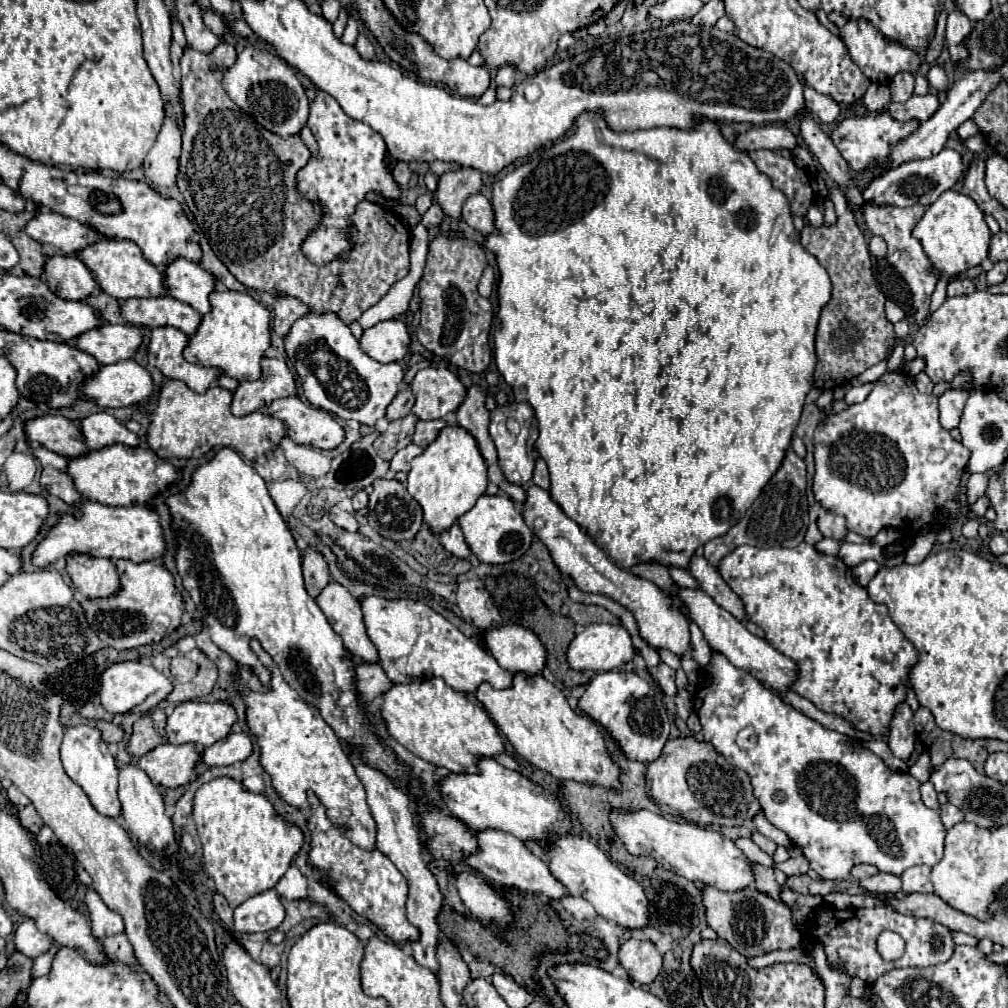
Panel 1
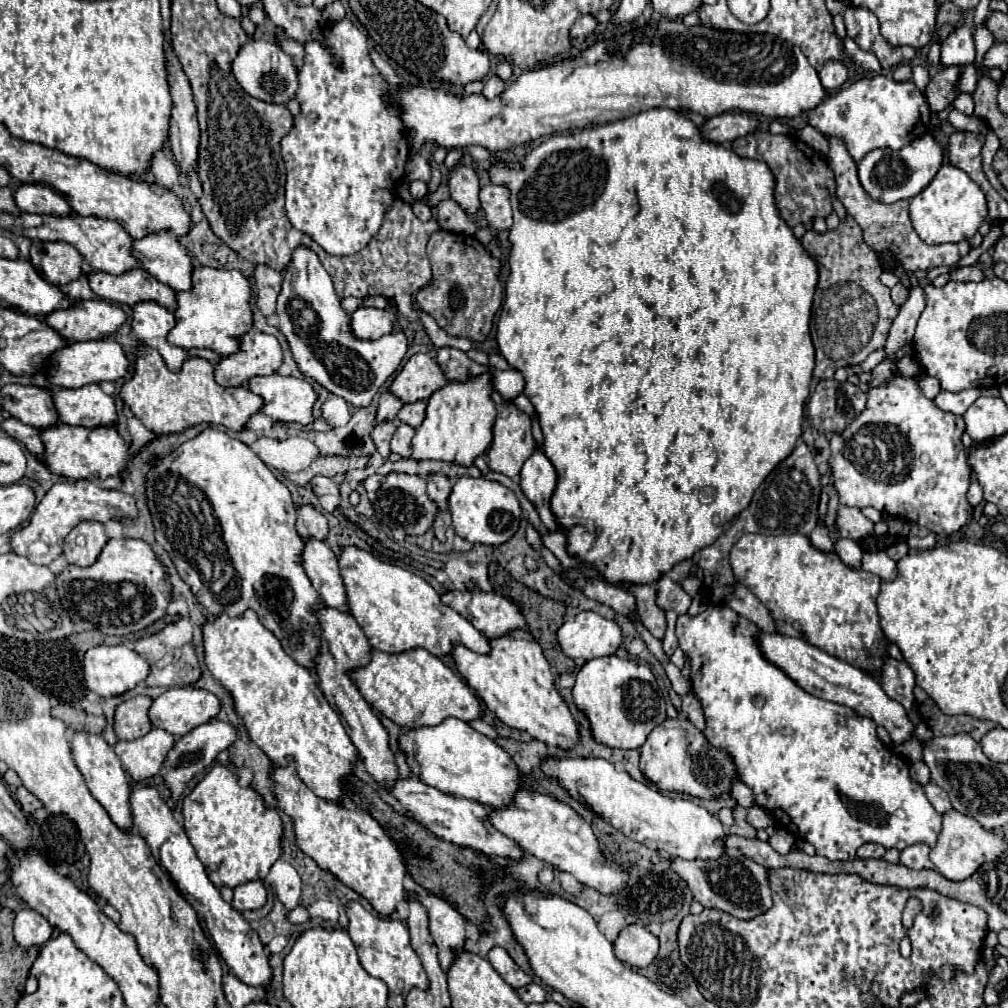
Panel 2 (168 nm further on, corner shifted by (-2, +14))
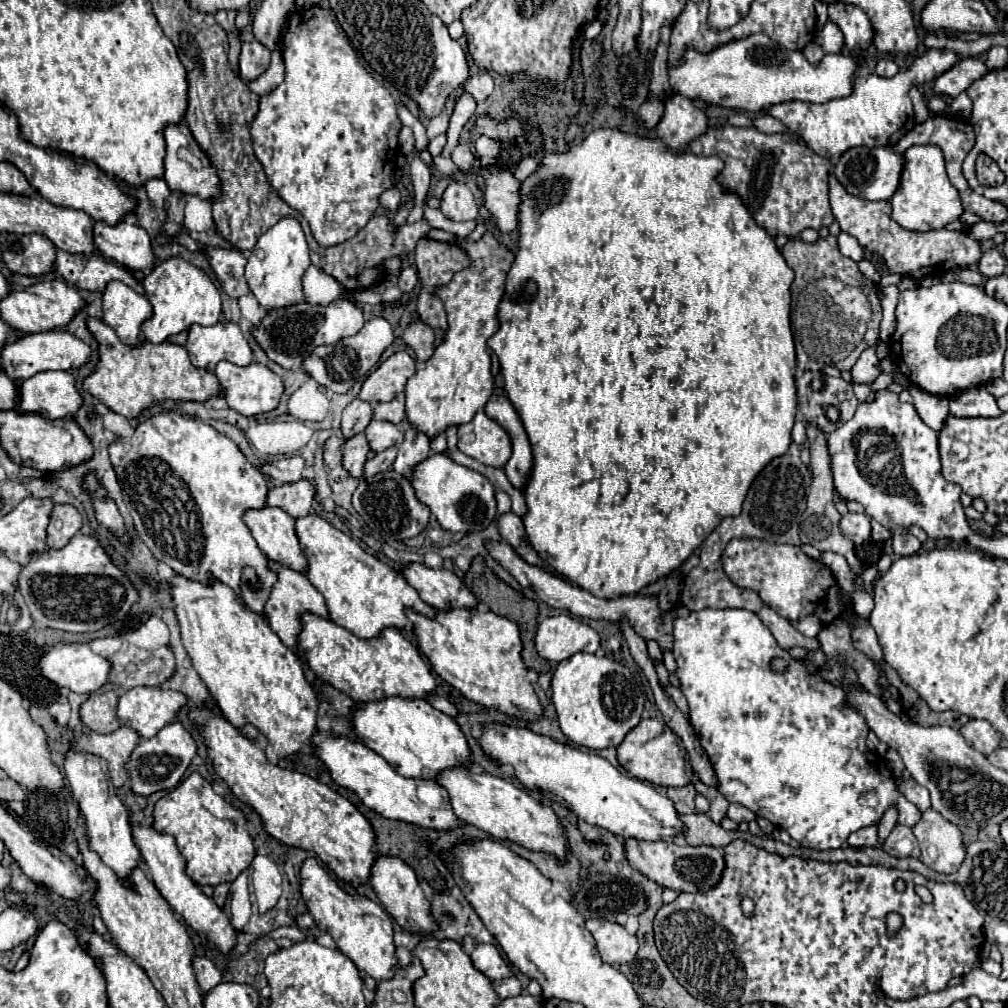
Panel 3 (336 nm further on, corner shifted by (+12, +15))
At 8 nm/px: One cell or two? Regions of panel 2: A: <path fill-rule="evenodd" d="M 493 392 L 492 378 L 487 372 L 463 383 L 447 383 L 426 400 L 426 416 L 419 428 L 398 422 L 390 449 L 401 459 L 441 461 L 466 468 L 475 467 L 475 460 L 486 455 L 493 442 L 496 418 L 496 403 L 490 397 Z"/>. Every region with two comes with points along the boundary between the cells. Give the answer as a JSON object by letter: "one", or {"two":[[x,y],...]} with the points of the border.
{"A":{"two":[[416,429],[410,441],[410,457]]}}

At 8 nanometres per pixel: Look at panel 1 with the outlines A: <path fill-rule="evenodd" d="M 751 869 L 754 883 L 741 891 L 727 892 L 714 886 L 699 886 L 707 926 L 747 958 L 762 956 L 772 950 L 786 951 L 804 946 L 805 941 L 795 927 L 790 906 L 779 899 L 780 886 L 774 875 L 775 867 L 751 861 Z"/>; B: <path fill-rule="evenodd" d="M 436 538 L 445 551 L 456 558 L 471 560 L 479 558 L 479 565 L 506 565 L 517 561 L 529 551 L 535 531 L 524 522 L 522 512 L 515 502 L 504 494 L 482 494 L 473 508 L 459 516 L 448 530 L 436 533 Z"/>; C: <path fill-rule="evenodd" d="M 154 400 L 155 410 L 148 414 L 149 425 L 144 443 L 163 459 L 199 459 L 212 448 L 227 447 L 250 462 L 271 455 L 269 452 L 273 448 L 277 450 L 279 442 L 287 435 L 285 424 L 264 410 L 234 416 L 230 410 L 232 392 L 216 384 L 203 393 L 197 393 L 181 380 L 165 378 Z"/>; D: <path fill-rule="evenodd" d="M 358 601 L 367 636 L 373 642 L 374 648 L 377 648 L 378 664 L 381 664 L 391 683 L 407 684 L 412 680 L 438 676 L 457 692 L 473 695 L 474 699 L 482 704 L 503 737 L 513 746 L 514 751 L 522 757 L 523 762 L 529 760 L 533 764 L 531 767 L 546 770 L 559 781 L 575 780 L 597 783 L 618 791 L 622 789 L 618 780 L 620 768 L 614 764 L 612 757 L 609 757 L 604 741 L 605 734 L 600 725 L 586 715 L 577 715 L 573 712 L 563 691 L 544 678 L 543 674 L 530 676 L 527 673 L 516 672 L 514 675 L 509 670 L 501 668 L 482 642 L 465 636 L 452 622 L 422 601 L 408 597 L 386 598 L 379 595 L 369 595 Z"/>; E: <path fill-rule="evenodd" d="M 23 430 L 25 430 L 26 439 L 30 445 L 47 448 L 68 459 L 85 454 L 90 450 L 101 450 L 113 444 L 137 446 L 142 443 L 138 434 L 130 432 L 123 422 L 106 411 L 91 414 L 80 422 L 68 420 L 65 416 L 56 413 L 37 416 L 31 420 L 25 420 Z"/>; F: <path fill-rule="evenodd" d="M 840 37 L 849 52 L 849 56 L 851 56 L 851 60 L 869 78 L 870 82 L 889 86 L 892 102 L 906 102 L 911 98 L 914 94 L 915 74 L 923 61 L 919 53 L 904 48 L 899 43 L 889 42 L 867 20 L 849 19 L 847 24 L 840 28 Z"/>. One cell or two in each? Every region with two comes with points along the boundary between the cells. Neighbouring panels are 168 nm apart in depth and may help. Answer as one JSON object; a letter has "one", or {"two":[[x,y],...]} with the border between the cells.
{"A":{"two":[[753,884],[760,891],[779,901]]},"B":{"two":[[456,520],[464,539],[473,557]]},"C":"one","D":{"two":[[513,674],[507,687],[496,688],[490,683],[482,682],[473,694]]},"E":{"two":[[78,422],[77,427],[88,450]]},"F":{"two":[[914,74],[911,71],[899,71],[888,84]]}}

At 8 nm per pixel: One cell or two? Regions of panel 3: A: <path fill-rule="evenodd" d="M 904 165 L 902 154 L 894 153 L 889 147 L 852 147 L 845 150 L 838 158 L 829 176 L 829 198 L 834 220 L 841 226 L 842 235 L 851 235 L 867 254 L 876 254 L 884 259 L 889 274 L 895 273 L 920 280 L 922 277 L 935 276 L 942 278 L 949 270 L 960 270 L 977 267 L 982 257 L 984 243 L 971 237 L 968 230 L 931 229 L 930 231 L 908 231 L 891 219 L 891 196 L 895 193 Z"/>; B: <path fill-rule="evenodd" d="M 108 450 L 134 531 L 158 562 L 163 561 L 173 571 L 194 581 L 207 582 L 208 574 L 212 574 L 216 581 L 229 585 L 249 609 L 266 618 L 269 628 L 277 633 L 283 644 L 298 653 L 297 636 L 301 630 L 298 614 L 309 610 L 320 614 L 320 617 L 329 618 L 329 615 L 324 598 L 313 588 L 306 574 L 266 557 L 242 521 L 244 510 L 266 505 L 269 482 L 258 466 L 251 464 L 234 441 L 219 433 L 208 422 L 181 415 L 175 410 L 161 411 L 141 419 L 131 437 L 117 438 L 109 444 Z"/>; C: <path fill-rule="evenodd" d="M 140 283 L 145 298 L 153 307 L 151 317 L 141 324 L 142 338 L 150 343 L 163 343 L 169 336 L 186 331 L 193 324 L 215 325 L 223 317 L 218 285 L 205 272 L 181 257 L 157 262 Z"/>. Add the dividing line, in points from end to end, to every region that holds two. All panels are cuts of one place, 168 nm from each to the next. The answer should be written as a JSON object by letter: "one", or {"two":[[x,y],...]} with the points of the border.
{"A":{"two":[[831,172],[855,196],[875,201],[889,200]]},"B":{"two":[[268,558],[265,563],[274,574],[274,579],[269,594],[261,607],[262,613]]},"C":"one"}

